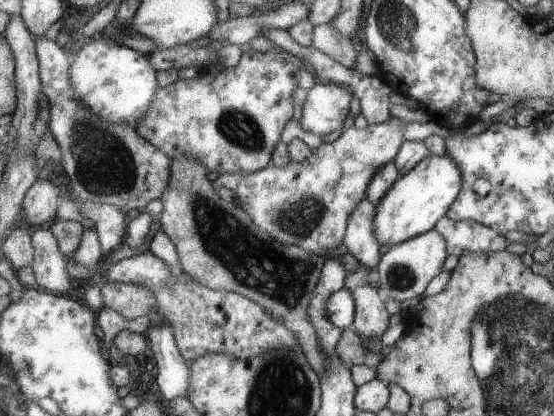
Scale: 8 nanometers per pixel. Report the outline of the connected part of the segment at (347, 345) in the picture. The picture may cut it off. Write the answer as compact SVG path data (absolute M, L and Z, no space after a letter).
M352 328L343 331L341 342L337 345L337 354L349 368L357 365L377 368L386 355L369 351L362 342L362 337Z

